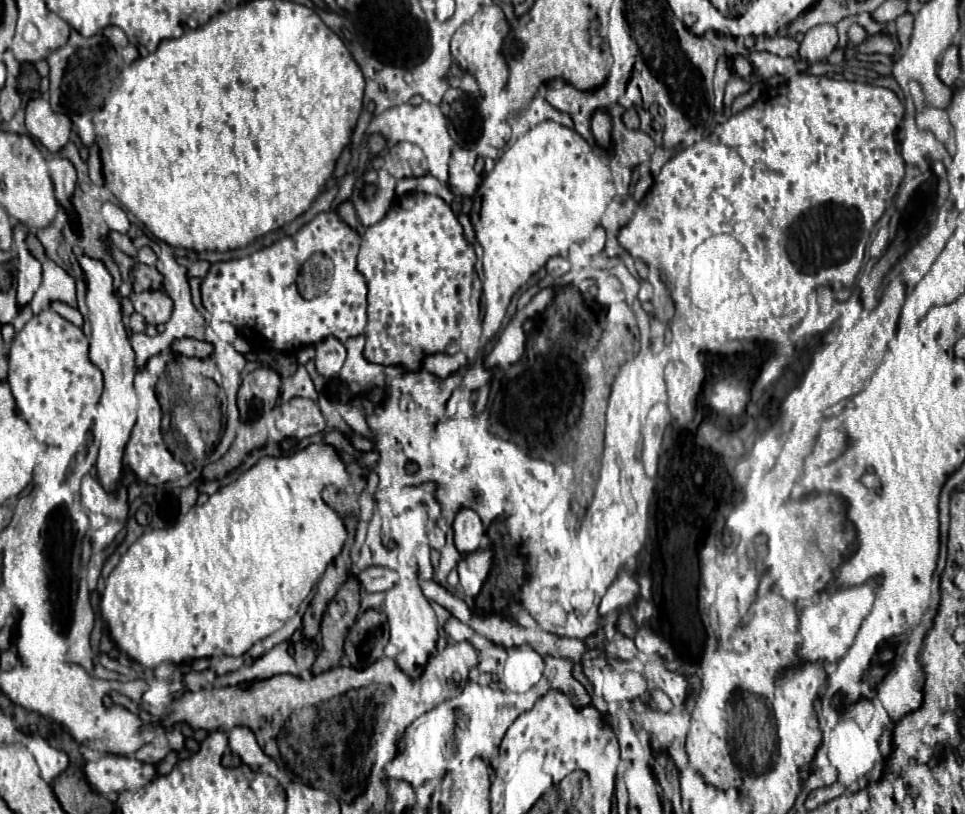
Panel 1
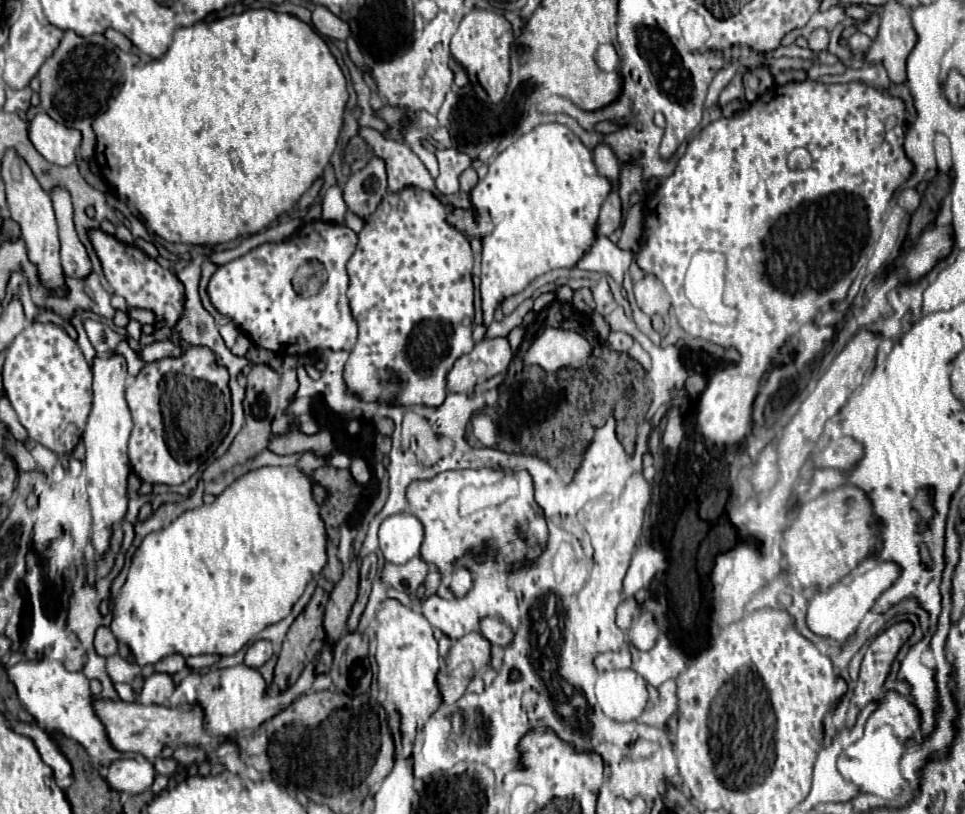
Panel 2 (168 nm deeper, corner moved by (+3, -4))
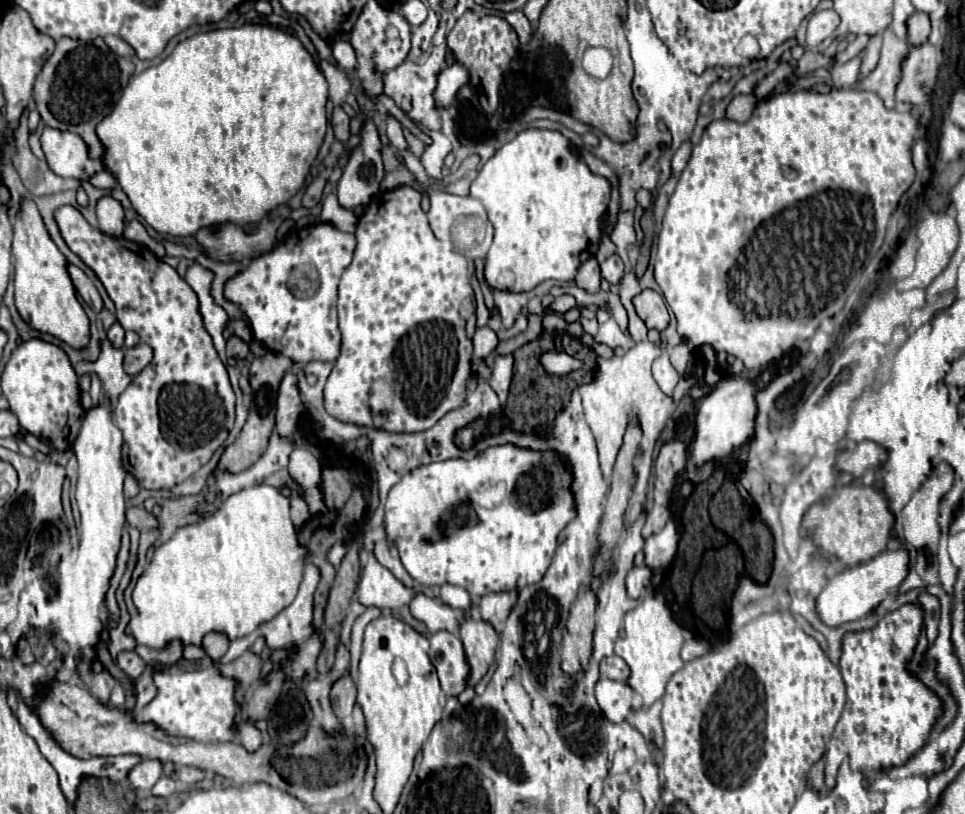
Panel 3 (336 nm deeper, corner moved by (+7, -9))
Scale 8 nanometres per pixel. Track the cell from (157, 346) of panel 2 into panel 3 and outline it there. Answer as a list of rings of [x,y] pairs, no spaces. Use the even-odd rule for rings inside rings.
[[[139,342],[133,348],[125,348],[125,372],[131,376],[139,374],[151,362],[151,358],[153,350],[145,342]]]

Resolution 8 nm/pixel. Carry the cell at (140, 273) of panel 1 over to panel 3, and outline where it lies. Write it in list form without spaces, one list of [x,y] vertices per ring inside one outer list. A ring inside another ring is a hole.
[[[63,206],[57,210],[57,224],[61,230],[61,236],[65,238],[67,246],[97,274],[97,278],[103,282],[109,298],[113,300],[115,308],[117,308],[117,320],[125,330],[135,330],[143,342],[147,342],[153,348],[153,360],[149,366],[145,366],[137,376],[133,376],[131,384],[127,386],[127,390],[119,396],[117,406],[115,406],[115,422],[123,432],[123,466],[129,474],[133,474],[139,482],[141,488],[147,490],[169,490],[175,484],[185,482],[191,474],[195,474],[203,464],[209,462],[209,458],[213,456],[213,452],[225,442],[229,430],[233,428],[233,420],[235,420],[235,394],[231,390],[229,384],[229,376],[225,370],[225,364],[221,362],[221,358],[217,356],[217,350],[211,342],[211,336],[205,332],[203,328],[203,320],[199,314],[199,302],[195,292],[191,290],[191,286],[179,278],[179,274],[165,262],[157,260],[157,256],[151,250],[145,250],[145,246],[125,240],[125,238],[113,238],[103,234],[101,230],[93,228],[87,224],[87,220],[81,216],[81,212],[73,206]],[[165,384],[197,384],[203,390],[209,390],[213,394],[217,394],[221,398],[221,402],[213,400],[213,406],[195,406],[195,410],[201,410],[199,414],[193,412],[195,424],[193,424],[193,440],[199,440],[197,448],[191,450],[183,450],[181,446],[171,446],[163,434],[161,434],[161,422],[159,422],[159,408],[157,408],[157,398],[159,392]]]

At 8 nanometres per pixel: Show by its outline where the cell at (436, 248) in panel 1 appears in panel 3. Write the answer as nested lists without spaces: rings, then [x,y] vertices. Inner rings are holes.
[[[399,186],[395,190],[389,192],[381,192],[369,206],[367,210],[361,214],[359,222],[357,222],[357,248],[353,254],[353,262],[347,266],[347,270],[341,276],[339,282],[339,330],[341,330],[341,354],[335,360],[335,366],[331,370],[331,376],[327,380],[325,386],[325,408],[331,416],[345,420],[345,422],[353,422],[353,424],[363,424],[363,426],[371,426],[371,408],[369,408],[369,390],[371,390],[371,382],[375,378],[387,378],[393,388],[395,388],[395,406],[423,406],[423,410],[391,410],[391,414],[387,416],[387,422],[381,426],[383,430],[389,432],[421,432],[431,428],[439,418],[443,418],[449,410],[455,410],[459,406],[465,404],[465,384],[469,378],[469,360],[473,356],[473,332],[475,332],[475,298],[473,298],[473,288],[469,284],[469,270],[467,270],[467,258],[463,258],[461,254],[455,254],[451,250],[443,250],[443,246],[439,246],[439,240],[435,238],[435,234],[431,234],[429,222],[427,222],[427,214],[421,208],[421,194],[409,186]]]

